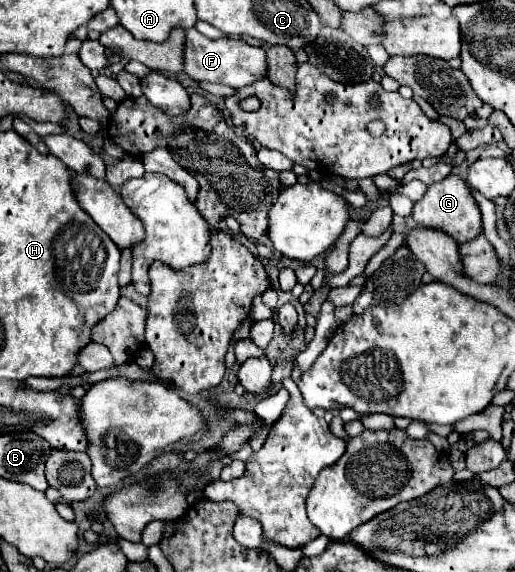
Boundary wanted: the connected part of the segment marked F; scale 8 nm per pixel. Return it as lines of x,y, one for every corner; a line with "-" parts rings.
195,28
187,30
185,40
185,72
197,82
219,82
231,88
243,88
255,80
267,78
267,54
261,46
249,46
237,38
219,38
209,40
199,34

